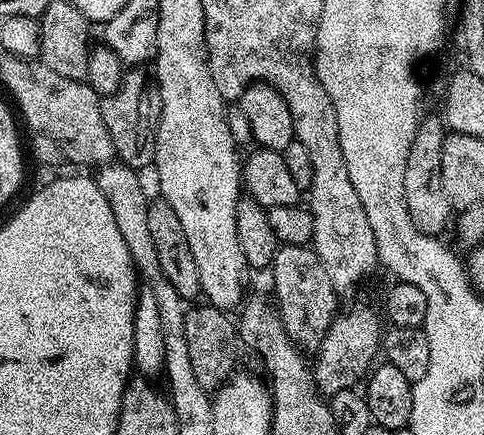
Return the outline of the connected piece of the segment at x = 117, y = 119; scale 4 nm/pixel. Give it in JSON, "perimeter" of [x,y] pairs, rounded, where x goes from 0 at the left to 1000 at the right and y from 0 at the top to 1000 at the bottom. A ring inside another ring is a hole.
{"perimeter":[[[271,159],[256,170],[254,193],[242,214],[211,221],[209,278],[217,278],[217,297],[225,297],[225,315],[233,324],[233,343],[244,372],[281,389],[310,386],[320,370],[320,310],[329,301],[329,262],[333,260],[333,223],[329,193],[318,170],[304,172],[295,159]]]}

